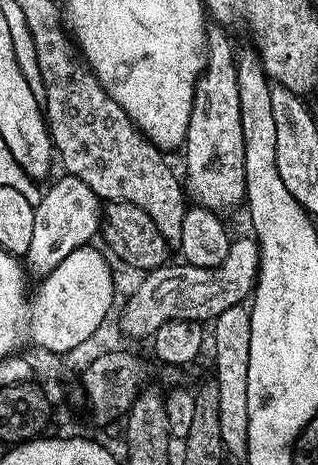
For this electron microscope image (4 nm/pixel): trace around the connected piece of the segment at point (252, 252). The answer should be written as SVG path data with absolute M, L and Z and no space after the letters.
M250 235L238 238L235 236L230 242L227 258L214 269L205 269L185 263L178 263L178 266L167 263L161 269L149 270L143 277L146 278L135 284L134 294L128 299L122 313L122 331L127 338L153 338L156 330L164 327L164 323L169 321L210 323L220 315L220 311L228 311L228 307L243 304L253 294L254 287L258 284L258 242Z

